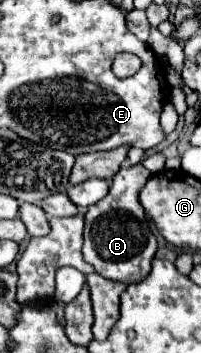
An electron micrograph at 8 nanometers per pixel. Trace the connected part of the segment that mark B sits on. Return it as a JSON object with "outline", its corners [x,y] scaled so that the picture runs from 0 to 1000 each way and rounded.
{"outline":[[[711,467],[592,479],[592,490],[552,507],[552,535],[532,558],[453,581],[423,603],[413,728],[522,790],[692,802],[751,768],[751,739],[781,711],[781,677],[751,660],[721,598],[692,575],[692,541],[741,501],[751,490]]]}

